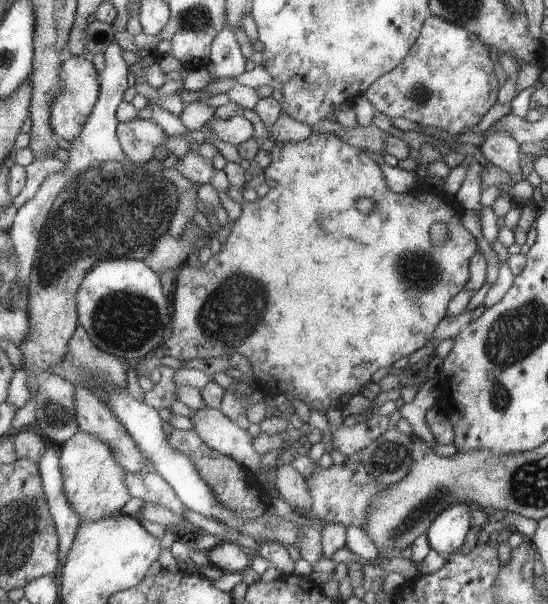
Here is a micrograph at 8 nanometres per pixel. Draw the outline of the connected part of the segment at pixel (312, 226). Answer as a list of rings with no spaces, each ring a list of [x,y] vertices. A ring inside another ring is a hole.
[[[315,132],[308,139],[297,142],[276,144],[270,151],[272,162],[263,172],[263,177],[276,181],[277,185],[269,189],[264,197],[254,202],[240,200],[242,207],[240,216],[232,223],[230,234],[222,245],[221,250],[212,254],[208,262],[200,262],[194,266],[188,261],[175,271],[175,285],[173,298],[175,311],[172,318],[170,337],[164,341],[162,349],[166,356],[180,359],[180,361],[194,358],[219,358],[233,355],[248,357],[252,365],[254,381],[260,389],[268,389],[274,393],[274,383],[278,383],[278,391],[285,393],[290,398],[300,400],[310,411],[316,409],[325,415],[330,407],[337,408],[342,395],[354,396],[361,393],[360,389],[368,385],[374,371],[382,367],[390,367],[398,359],[409,356],[434,337],[435,327],[441,319],[446,318],[448,302],[452,297],[463,290],[464,284],[470,278],[470,263],[477,251],[480,251],[480,239],[472,235],[472,231],[464,228],[465,208],[457,201],[448,202],[448,195],[442,194],[434,185],[420,184],[418,189],[410,189],[408,193],[397,194],[387,188],[385,175],[381,166],[370,157],[366,150],[346,143],[336,133]],[[361,197],[372,198],[378,203],[378,208],[369,215],[356,211],[356,202]],[[434,223],[443,223],[447,227],[447,238],[443,244],[434,245],[431,240],[430,229]]]

